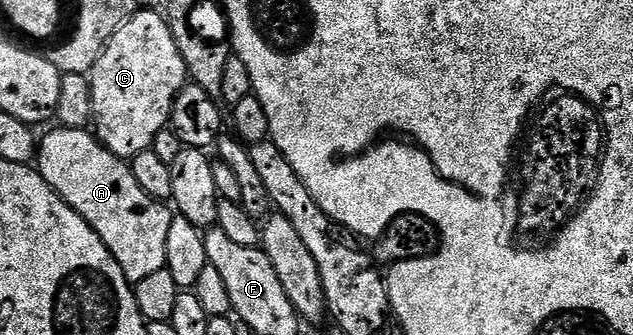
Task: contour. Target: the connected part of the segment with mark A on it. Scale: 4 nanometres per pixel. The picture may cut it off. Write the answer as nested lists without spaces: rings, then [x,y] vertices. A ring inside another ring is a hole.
[[[60,126],[54,129],[39,140],[35,167],[41,177],[103,238],[103,246],[111,250],[130,285],[143,282],[143,278],[164,268],[167,230],[171,230],[174,218],[170,205],[151,198],[135,182],[132,167],[107,150],[92,131]]]

